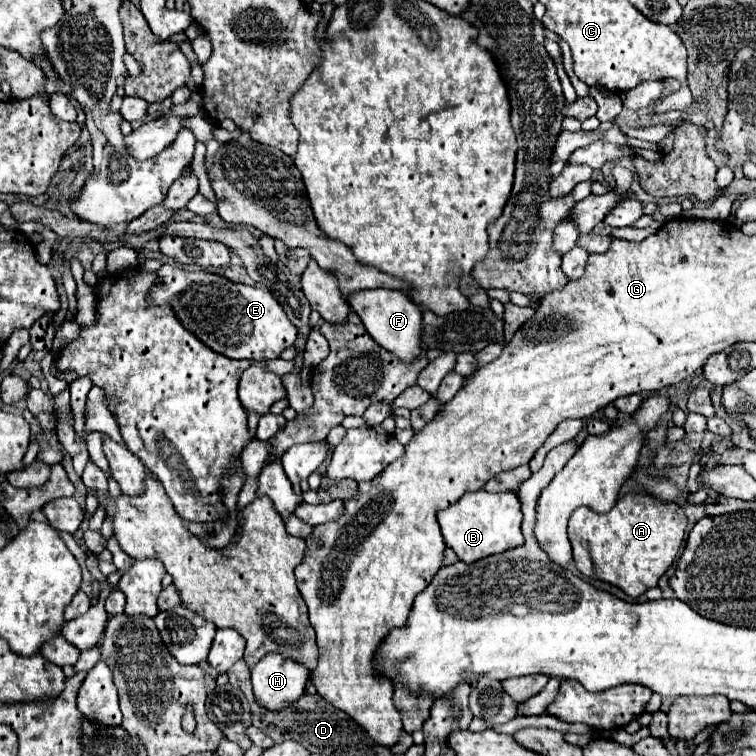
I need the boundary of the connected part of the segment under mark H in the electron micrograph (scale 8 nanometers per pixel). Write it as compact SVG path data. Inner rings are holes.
M280 653L264 655L252 669L252 687L256 701L266 709L282 709L304 693L308 667Z

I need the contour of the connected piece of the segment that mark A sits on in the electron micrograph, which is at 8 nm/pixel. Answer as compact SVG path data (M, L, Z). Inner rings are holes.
M626 493L618 503L612 507L612 511L598 515L590 511L588 507L578 507L568 523L568 537L574 549L574 563L578 571L584 577L608 581L622 591L626 591L630 597L640 597L646 589L656 587L658 579L670 569L674 563L682 541L686 533L686 515L678 503L662 503L652 501L648 493Z

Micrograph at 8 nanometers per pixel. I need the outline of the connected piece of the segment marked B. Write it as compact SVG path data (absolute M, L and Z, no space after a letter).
M484 489L466 493L456 505L438 511L438 523L446 545L464 563L474 563L478 559L504 553L512 547L522 545L522 511L520 501L514 493L488 493Z

